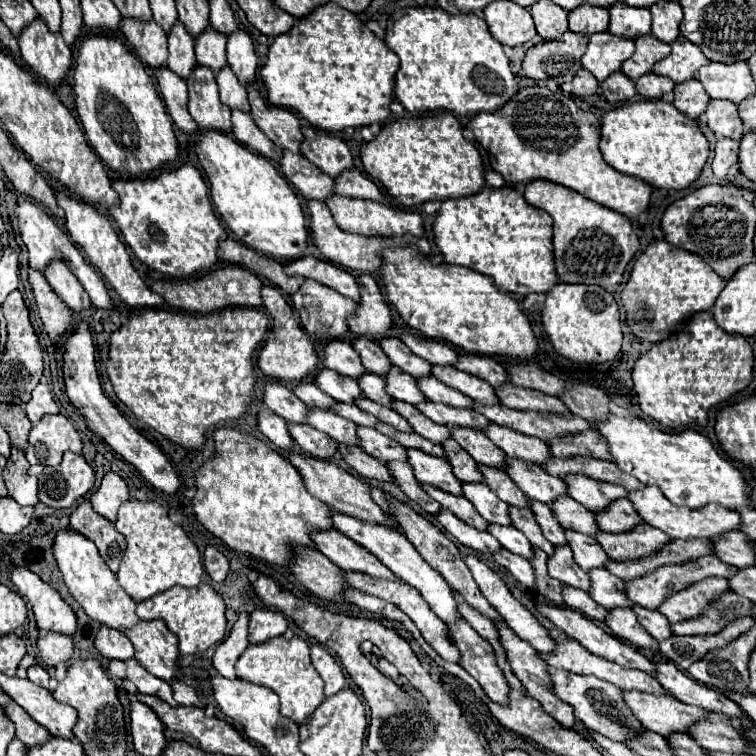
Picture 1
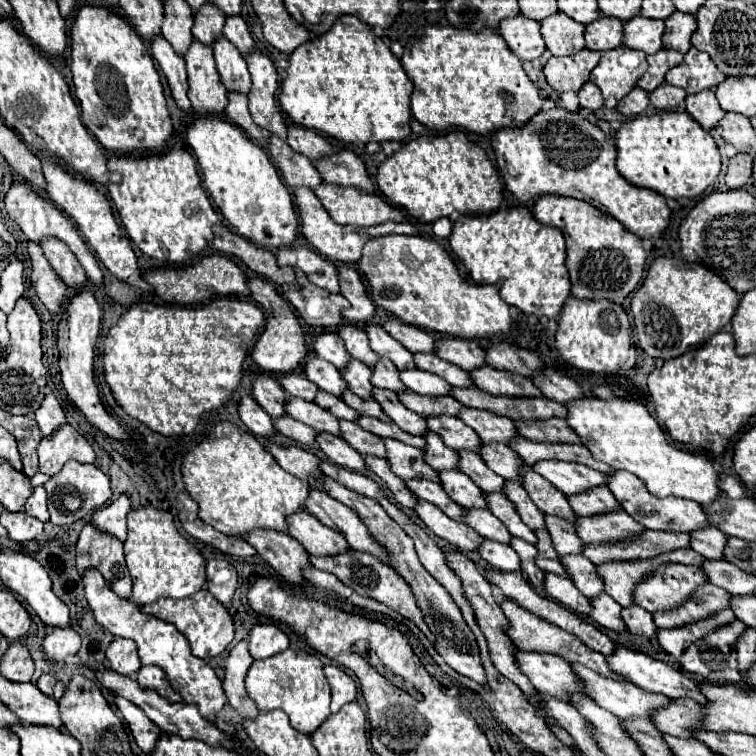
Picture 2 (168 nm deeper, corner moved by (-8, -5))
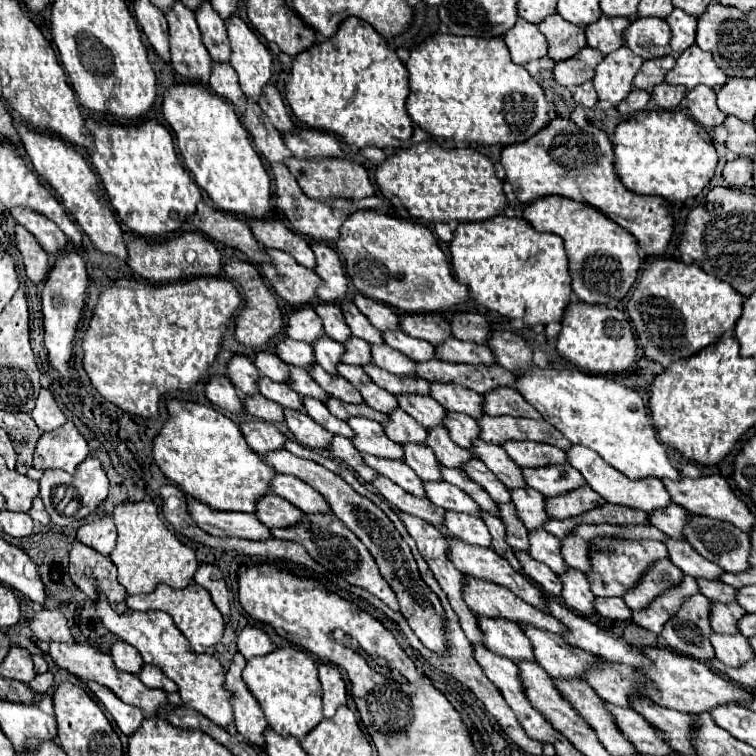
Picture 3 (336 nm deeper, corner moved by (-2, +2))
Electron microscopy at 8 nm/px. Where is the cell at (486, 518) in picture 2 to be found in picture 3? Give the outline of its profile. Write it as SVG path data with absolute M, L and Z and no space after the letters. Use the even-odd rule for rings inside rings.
M423 482L423 486L425 486L427 498L435 506L441 506L453 512L465 512L465 514L479 516L479 506L457 486L447 484L447 482Z

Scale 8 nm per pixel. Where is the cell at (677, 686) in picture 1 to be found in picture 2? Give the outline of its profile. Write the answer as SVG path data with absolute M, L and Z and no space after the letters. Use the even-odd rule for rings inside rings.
M617 647L613 657L607 657L611 669L625 675L631 683L641 689L667 695L669 699L693 699L701 705L707 705L707 697L703 697L699 685L683 675L681 671L651 659L639 651L631 651L627 647Z

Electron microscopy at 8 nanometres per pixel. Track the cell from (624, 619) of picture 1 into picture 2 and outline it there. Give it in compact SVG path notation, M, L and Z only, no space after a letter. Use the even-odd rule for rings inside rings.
M601 593L599 597L591 599L591 605L593 605L593 611L589 617L595 623L617 633L627 633L627 625L623 625L623 617L621 617L623 607L617 601L611 601L607 593Z

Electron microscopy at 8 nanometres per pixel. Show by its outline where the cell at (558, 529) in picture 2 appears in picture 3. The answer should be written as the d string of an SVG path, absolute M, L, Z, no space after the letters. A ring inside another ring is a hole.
M507 488L511 494L511 502L515 504L517 518L527 526L527 530L537 530L547 520L545 514L545 496L537 494L537 490L523 488Z

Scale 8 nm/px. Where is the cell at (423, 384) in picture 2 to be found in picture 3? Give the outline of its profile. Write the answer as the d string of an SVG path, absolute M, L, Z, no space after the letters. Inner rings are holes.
M379 344L379 346L371 346L373 352L373 364L377 364L379 368L397 374L397 376L413 376L415 374L415 362L411 358L405 358L405 354L389 348L387 344Z

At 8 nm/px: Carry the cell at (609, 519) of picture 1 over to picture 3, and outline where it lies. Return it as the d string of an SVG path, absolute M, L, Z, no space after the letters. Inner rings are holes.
M539 466L539 468L521 468L527 486L535 488L543 496L559 496L571 492L585 484L579 470L573 466Z

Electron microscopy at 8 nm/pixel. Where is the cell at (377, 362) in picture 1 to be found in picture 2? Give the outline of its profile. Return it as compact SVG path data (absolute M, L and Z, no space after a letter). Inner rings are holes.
M341 325L339 327L339 337L345 341L347 353L353 359L359 359L361 363L365 363L369 367L373 367L375 361L379 361L379 355L369 347L367 333L365 333L363 327L357 327L357 325Z

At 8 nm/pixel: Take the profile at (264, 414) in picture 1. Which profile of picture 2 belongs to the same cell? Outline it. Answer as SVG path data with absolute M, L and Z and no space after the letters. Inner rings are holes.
M243 397L239 401L239 415L241 415L241 421L255 435L273 437L277 433L273 427L273 419L265 413L265 409L253 397Z

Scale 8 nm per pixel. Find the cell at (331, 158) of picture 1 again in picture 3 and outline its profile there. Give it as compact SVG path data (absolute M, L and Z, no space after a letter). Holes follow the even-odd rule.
M273 78L265 84L265 90L261 92L261 98L259 98L259 106L263 108L263 112L267 114L267 118L271 120L271 124L279 132L295 128L285 104L283 104L283 98L281 98L281 92L277 88L277 82Z

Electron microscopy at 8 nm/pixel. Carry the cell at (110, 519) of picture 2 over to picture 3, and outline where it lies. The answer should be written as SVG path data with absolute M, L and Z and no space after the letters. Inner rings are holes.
M99 516L93 522L83 524L77 532L77 540L85 546L91 546L99 554L111 554L115 540L117 540L113 518L111 516Z

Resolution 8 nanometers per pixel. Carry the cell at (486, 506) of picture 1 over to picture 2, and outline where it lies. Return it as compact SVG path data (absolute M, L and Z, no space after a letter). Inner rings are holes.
M439 471L441 485L447 495L467 509L487 509L485 493L461 471Z

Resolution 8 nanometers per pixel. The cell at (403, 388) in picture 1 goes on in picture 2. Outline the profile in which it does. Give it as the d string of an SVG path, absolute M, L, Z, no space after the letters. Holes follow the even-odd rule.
M381 357L377 361L377 365L373 367L373 377L371 377L371 383L379 389L389 389L393 393L401 393L401 391L407 391L403 381L399 381L399 369L387 359L387 357Z

